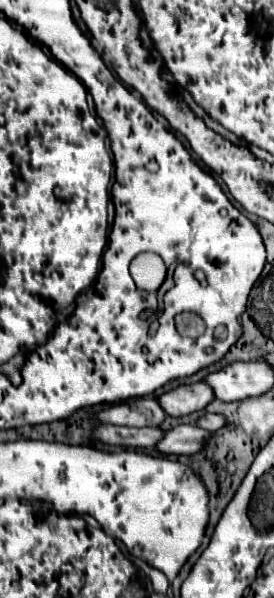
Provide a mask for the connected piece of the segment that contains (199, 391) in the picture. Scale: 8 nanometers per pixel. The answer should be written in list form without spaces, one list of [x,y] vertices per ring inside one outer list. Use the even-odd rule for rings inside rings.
[[[192,383],[192,385],[180,385],[168,393],[162,393],[156,397],[160,407],[170,417],[184,417],[194,411],[202,411],[210,401],[214,399],[214,393],[204,383]]]

